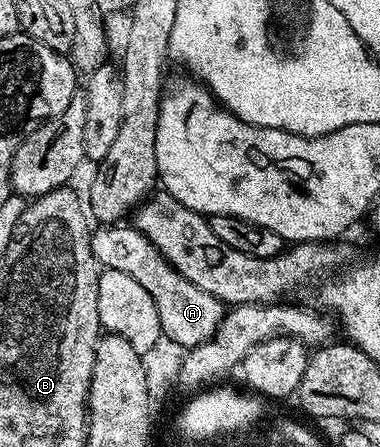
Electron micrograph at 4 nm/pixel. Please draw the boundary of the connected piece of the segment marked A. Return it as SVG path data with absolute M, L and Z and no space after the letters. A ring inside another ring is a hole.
M97 226L92 229L89 246L93 257L102 269L119 270L119 274L127 274L151 294L155 302L155 310L159 314L161 331L164 339L174 340L188 350L203 342L212 340L217 334L217 327L227 311L226 305L219 298L207 294L207 290L199 290L193 282L187 282L179 270L175 270L157 252L157 247L149 241L135 226Z

